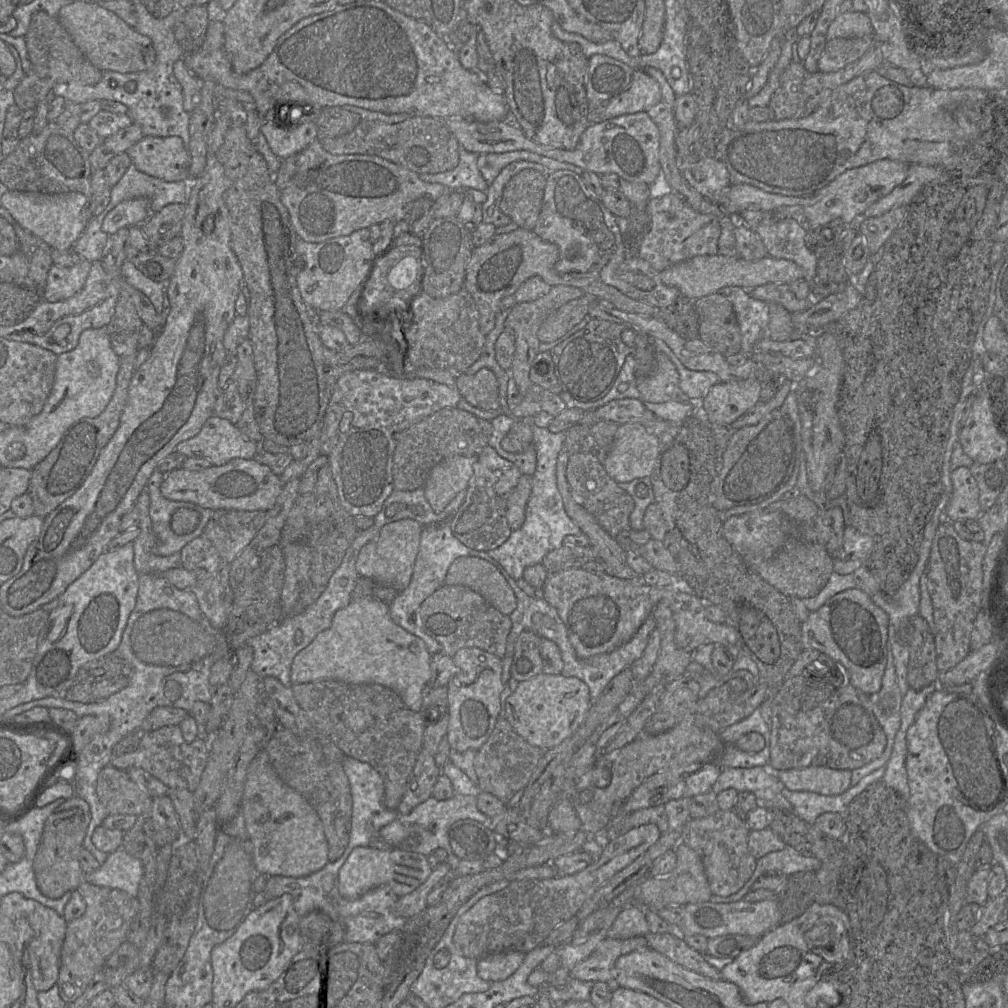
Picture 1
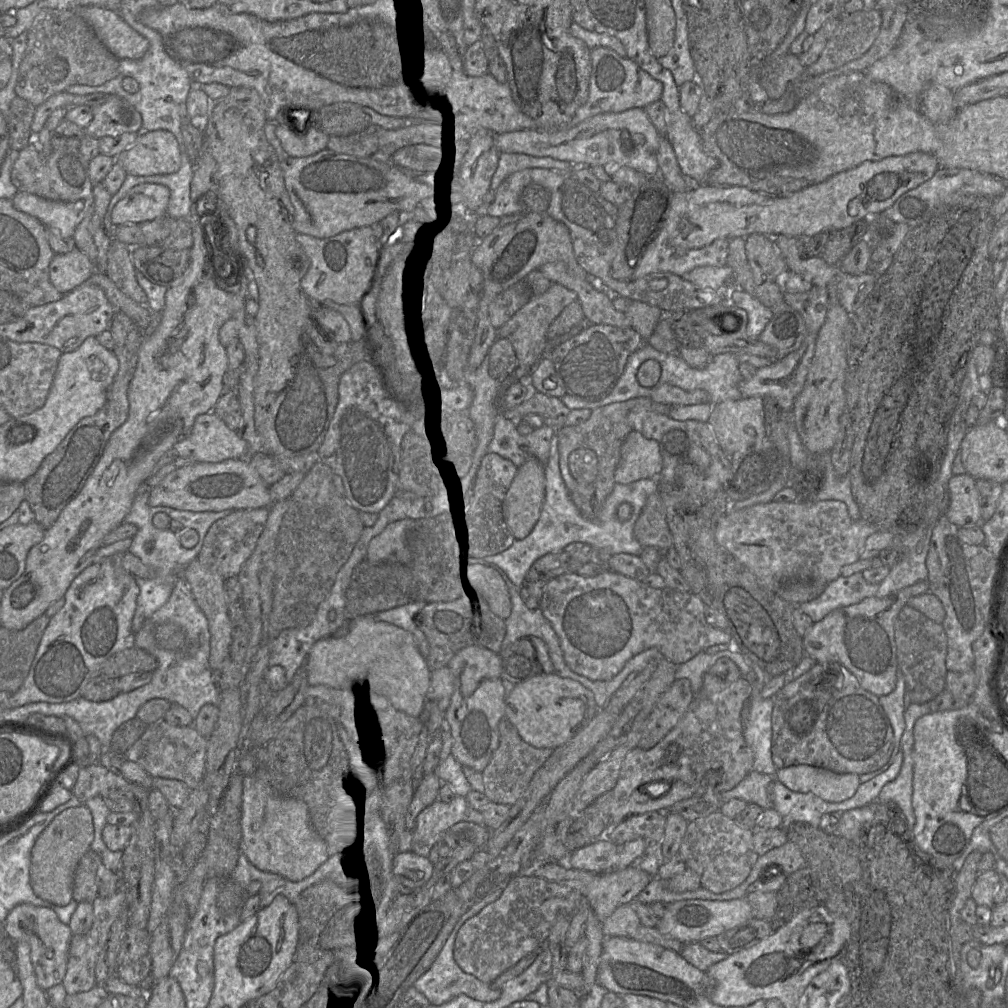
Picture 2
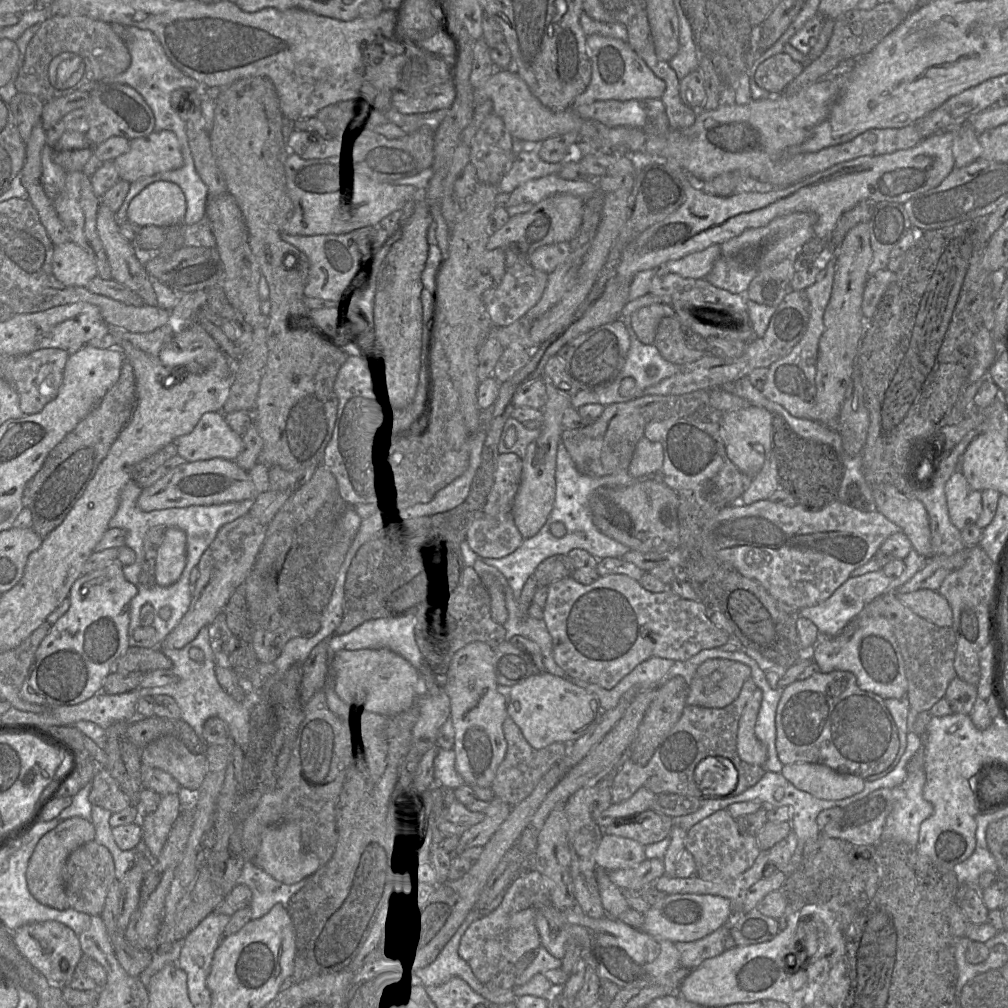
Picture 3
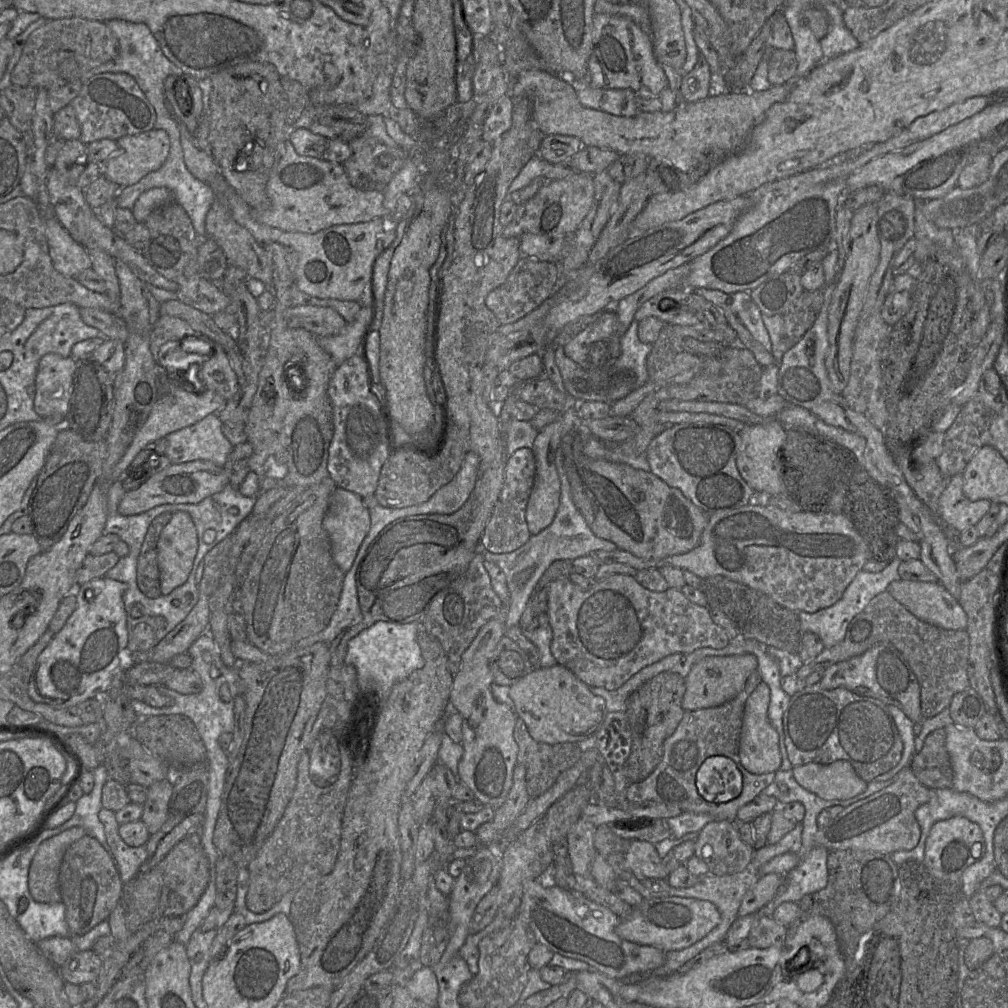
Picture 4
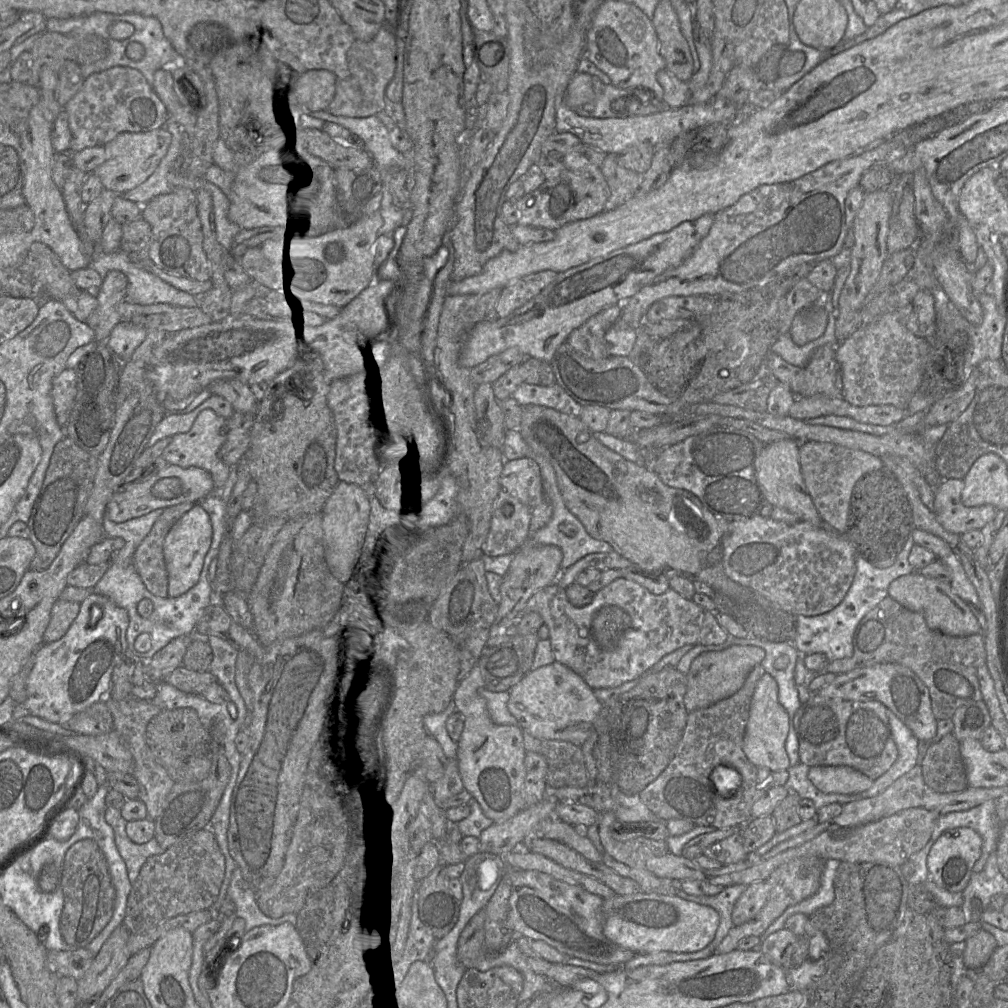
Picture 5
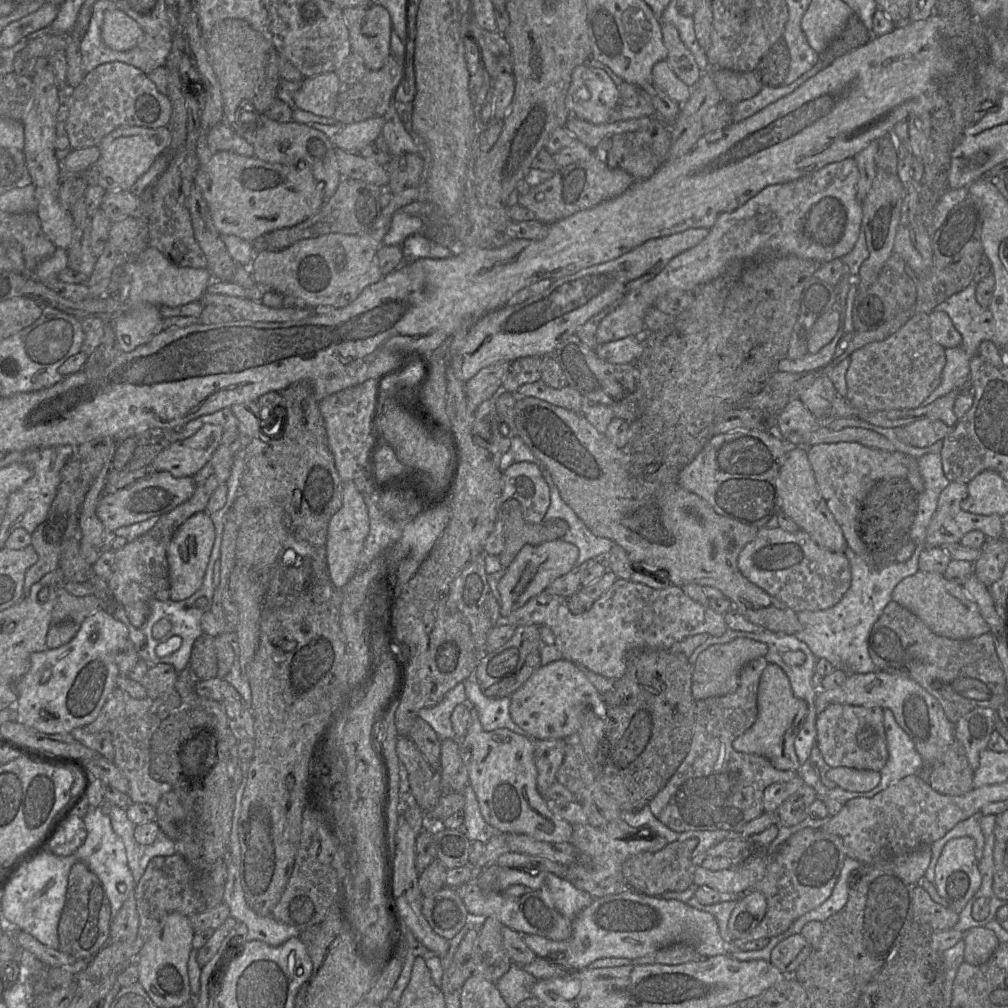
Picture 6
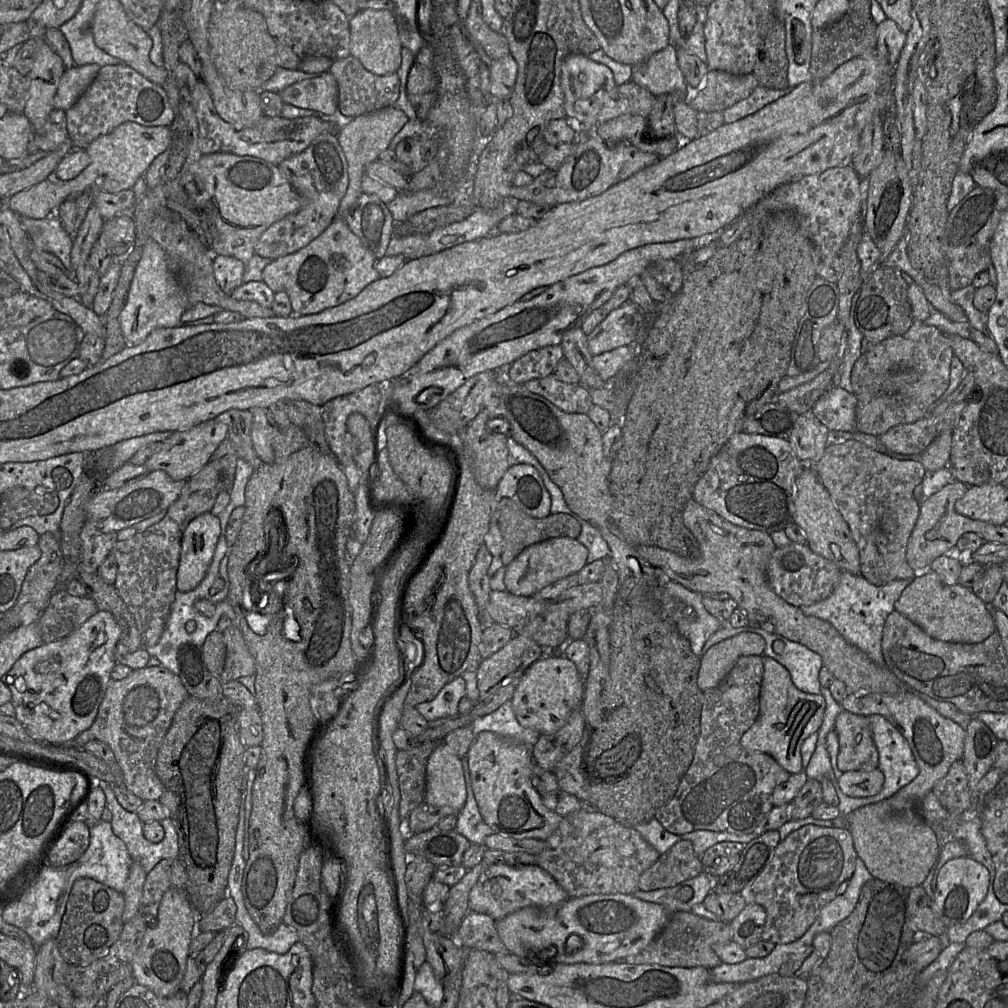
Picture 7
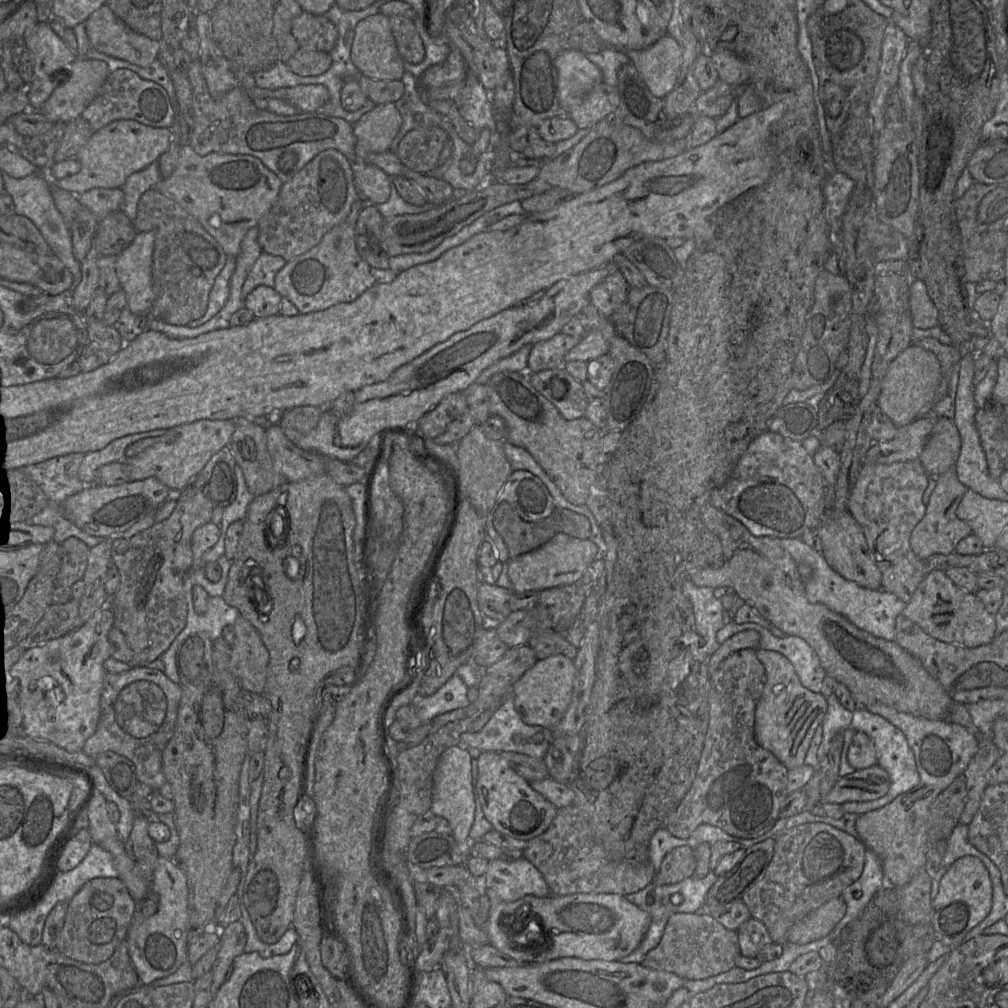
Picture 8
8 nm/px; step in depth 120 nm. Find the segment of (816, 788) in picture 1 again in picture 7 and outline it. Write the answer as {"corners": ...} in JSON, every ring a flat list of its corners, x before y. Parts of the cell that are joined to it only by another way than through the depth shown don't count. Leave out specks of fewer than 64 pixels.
{"corners":[[876,768,871,771,846,771,837,782,841,791,850,797,869,797,878,794,884,784,884,774]]}

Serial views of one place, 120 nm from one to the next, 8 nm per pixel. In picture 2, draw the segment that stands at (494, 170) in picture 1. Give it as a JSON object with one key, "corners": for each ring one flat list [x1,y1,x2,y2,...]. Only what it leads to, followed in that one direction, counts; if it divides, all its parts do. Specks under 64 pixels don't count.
{"corners":[[501,153,492,177,490,190,496,192,501,183,514,172,528,168,547,168,573,172,572,163,551,157,536,157,522,153]]}

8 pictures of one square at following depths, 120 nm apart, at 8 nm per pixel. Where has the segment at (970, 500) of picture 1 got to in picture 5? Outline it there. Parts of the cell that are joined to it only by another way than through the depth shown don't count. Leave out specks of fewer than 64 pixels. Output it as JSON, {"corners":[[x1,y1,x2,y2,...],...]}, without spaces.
{"corners":[[963,479,943,480,934,495,937,521,947,531,962,535,970,530,981,530,993,521,997,509,991,504,966,507,961,502]]}

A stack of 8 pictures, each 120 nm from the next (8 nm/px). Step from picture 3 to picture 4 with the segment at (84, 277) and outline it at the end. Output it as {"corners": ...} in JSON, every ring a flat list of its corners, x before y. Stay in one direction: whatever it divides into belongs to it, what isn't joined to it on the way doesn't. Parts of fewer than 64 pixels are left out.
{"corners":[[56,217,44,219,44,226,53,266,60,274,76,278,92,268,88,250,72,238]]}

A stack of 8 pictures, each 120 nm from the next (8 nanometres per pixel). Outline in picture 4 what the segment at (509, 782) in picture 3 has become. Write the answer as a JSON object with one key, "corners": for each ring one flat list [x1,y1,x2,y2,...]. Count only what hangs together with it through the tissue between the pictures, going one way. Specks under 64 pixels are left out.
{"corners":[[519,718,516,720,513,736,518,745,517,764,523,765,526,769,526,788,531,798,535,798,548,790,555,783,559,775,573,766,582,755,579,743,547,744,535,741]]}

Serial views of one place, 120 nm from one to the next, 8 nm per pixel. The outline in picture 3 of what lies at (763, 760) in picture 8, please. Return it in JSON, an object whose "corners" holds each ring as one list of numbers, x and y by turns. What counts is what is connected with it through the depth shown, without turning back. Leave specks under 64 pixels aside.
{"corners":[[747,679,738,697,724,708,707,708,686,705,677,723,658,745,655,753,645,765,639,765,626,758,617,770,612,781,612,803,628,800,639,788,645,787,654,794,678,794,703,799,724,799,705,796,697,787,694,771,700,761,708,756,721,756,730,760,737,769,738,781,729,797,738,795,755,785,765,774,761,766,751,765,740,759,737,752,739,720,748,700,757,689,754,681]]}

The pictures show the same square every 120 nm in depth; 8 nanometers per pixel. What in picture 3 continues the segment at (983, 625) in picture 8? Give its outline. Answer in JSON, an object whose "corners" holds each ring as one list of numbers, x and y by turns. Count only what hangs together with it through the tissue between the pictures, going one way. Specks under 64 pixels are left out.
{"corners":[[919,589,910,593,897,593,896,597,918,616,939,627,952,626,952,610,938,591]]}

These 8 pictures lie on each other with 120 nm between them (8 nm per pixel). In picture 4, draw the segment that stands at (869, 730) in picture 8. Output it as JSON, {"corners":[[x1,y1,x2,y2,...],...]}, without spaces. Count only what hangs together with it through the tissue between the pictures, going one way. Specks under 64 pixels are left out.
{"corners":[[887,705,888,711,894,719,900,738,903,742,902,756,898,764,888,772,877,776,873,781,885,781,896,776,905,766,909,765,914,755,915,738,921,731,920,724,915,724,898,707]]}

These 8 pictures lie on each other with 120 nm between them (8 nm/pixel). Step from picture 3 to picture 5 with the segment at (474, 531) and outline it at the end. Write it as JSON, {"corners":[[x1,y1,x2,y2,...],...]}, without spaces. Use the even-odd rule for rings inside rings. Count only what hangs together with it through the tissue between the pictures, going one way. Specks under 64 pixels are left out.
{"corners":[[529,457,506,460,500,476,500,490,493,506,490,530,483,545,483,554,496,557,516,552,530,537,533,511,544,499,539,465],[505,503,510,503,514,508,510,516,502,513]]}

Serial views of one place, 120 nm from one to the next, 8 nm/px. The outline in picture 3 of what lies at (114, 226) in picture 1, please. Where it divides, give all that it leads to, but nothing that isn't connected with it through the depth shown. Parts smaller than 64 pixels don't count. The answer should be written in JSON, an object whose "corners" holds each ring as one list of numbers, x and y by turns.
{"corners":[[169,181,149,184,130,202,126,220,140,227,183,224,186,200,180,187]]}

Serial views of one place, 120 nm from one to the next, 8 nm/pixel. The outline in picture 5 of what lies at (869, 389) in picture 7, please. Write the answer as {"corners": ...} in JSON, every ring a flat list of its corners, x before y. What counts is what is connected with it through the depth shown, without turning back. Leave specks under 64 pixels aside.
{"corners":[[909,304,878,315,836,345,844,400,855,406,893,405,908,411,908,404,922,381,930,352,929,342,915,336,906,327,911,312,912,305]]}

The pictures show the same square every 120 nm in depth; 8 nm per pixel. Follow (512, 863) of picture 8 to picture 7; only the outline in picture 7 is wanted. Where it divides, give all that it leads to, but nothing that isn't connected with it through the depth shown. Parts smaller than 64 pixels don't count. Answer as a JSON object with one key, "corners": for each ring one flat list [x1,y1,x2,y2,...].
{"corners":[[491,864,483,871,469,893,469,911,487,914,497,921,524,907,554,907,567,899,567,892,537,864]]}

